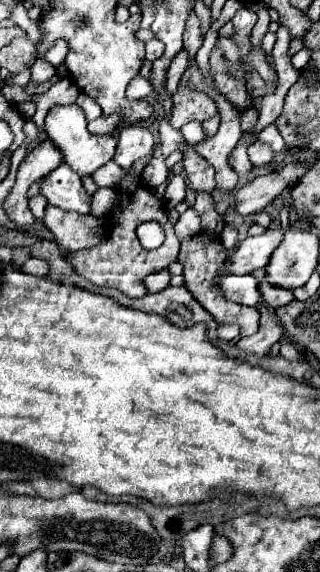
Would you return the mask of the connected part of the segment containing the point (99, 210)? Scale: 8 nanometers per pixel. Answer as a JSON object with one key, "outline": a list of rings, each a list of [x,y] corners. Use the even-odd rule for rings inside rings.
{"outline":[[[96,189],[92,197],[92,213],[96,217],[106,217],[114,205],[114,191],[112,189]]]}

